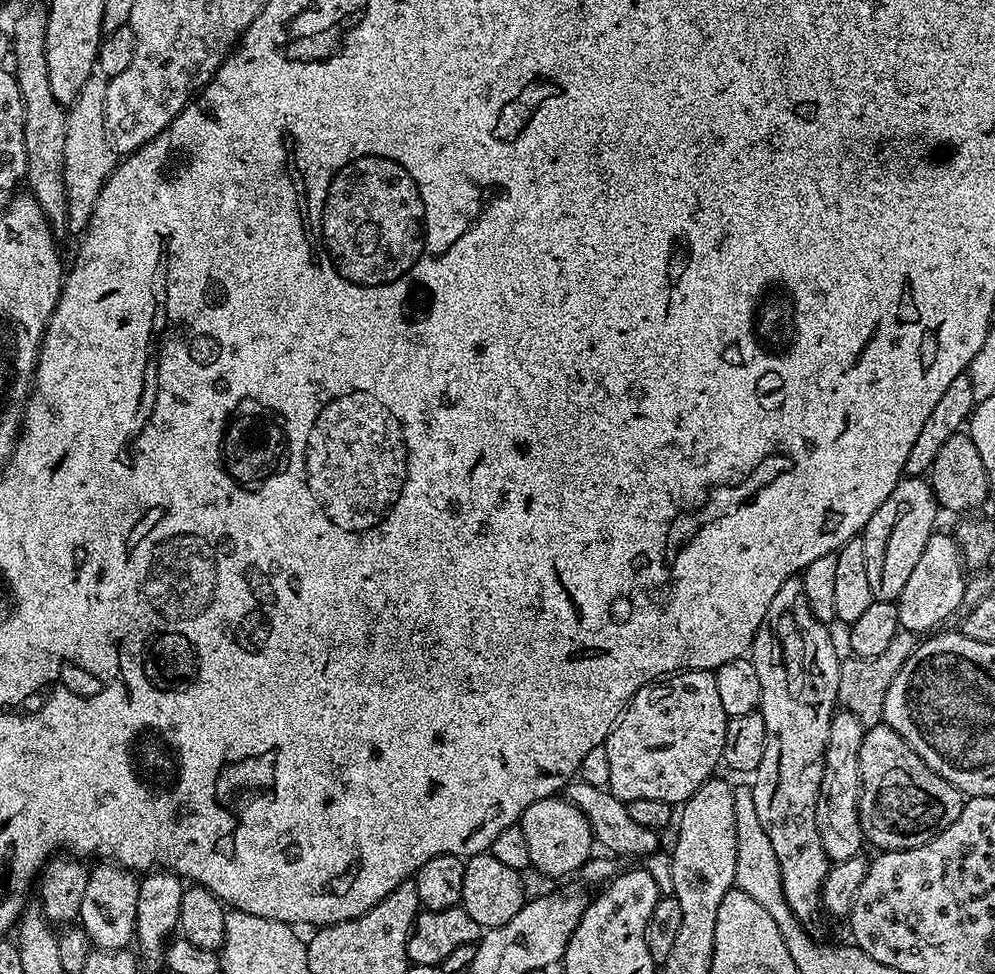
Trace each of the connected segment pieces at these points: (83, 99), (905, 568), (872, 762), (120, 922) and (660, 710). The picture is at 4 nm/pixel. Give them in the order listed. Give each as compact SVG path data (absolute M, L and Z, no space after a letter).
M93 74L82 86L78 98L67 109L68 125L66 126L66 202L68 203L69 233L83 233L94 214L98 194L108 181L118 163L106 130L106 86L108 80L99 74Z
M904 476L900 479L890 498L886 498L886 502L874 510L862 533L866 550L866 579L870 581L873 600L894 602L900 597L902 586L906 586L918 558L922 558L922 550L926 550L926 542L937 527L936 512L938 505L932 485L919 476Z
M883 722L874 725L865 731L862 738L862 746L858 750L858 770L860 771L860 797L856 803L860 829L865 841L870 845L877 844L880 850L895 850L897 848L917 848L919 844L925 844L930 838L942 834L946 826L962 814L962 806L966 799L964 793L946 778L942 778L914 750L896 733L892 727Z
M100 862L97 863L97 868L93 867L88 874L88 881L86 882L86 895L82 897L82 910L80 911L79 923L82 925L84 933L88 935L89 941L97 949L103 950L105 952L119 952L121 950L127 949L129 947L128 943L131 945L133 943L136 934L136 919L138 918L138 890L140 889L139 879L129 869L121 868L120 865L111 862Z
M685 670L651 680L632 695L628 707L612 727L602 753L608 759L607 787L625 802L634 798L658 798L673 806L683 805L713 775L721 763L729 716L722 710L716 674L712 670Z

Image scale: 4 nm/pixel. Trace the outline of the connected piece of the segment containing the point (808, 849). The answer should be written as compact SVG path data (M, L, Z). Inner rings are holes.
M799 575L788 576L786 582L778 586L778 594L770 598L770 606L766 606L766 618L756 632L750 649L752 665L754 670L758 670L758 686L762 686L758 710L766 722L766 754L762 754L762 762L754 773L756 781L751 781L750 787L762 830L766 830L766 838L770 838L774 854L778 854L782 894L790 910L801 922L809 922L815 918L816 911L821 911L820 887L830 867L822 838L818 834L816 803L822 786L824 751L830 734L830 722L838 704L838 670L842 656L836 653L836 644L828 628L829 625L810 610L803 579Z

